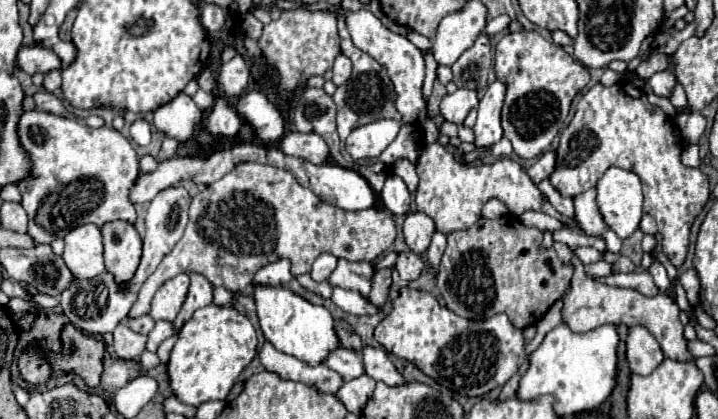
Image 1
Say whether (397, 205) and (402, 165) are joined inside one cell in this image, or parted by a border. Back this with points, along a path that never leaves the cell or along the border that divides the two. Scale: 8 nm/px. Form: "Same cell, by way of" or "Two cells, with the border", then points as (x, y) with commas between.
Two cells, with the border (391, 170), (404, 180), (404, 183), (406, 183), (407, 185), (408, 191), (413, 196)

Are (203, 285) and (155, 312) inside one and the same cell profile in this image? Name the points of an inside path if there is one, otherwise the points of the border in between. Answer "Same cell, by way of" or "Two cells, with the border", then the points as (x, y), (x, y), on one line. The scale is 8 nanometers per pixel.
Two cells, with the border (174, 322), (186, 300), (190, 286), (188, 274)

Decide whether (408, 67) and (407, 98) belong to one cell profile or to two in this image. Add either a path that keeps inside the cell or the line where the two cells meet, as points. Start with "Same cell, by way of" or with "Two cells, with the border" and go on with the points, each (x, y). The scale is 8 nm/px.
Same cell, by way of (409, 83)

